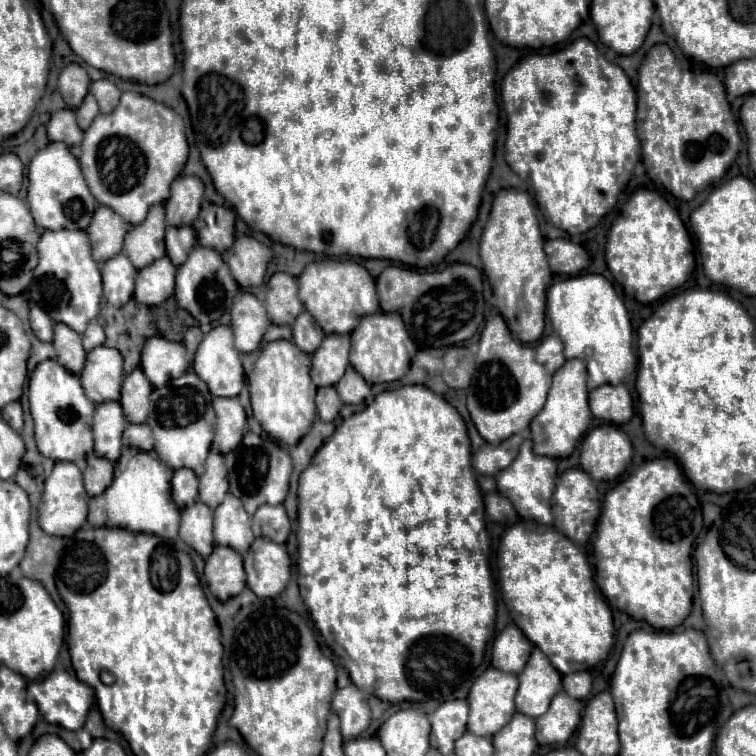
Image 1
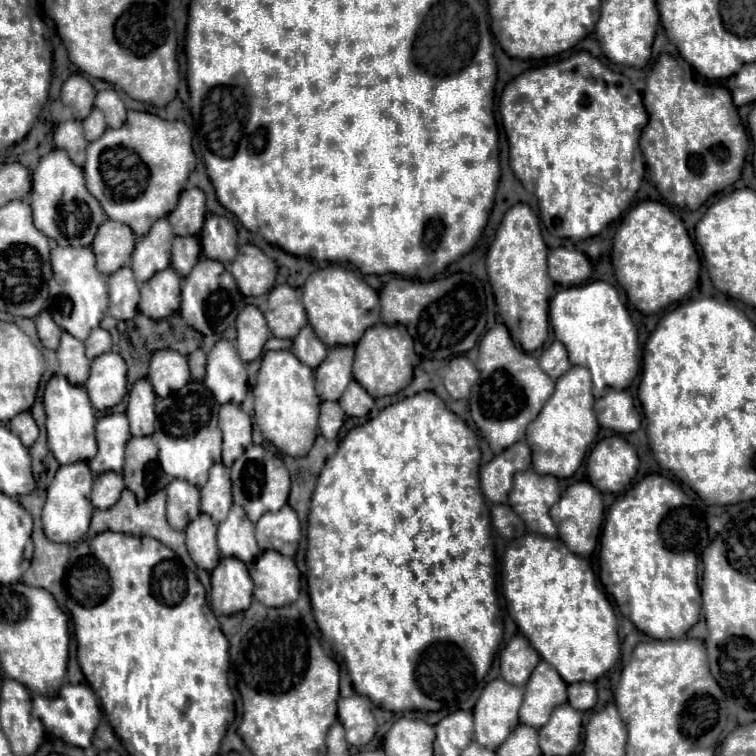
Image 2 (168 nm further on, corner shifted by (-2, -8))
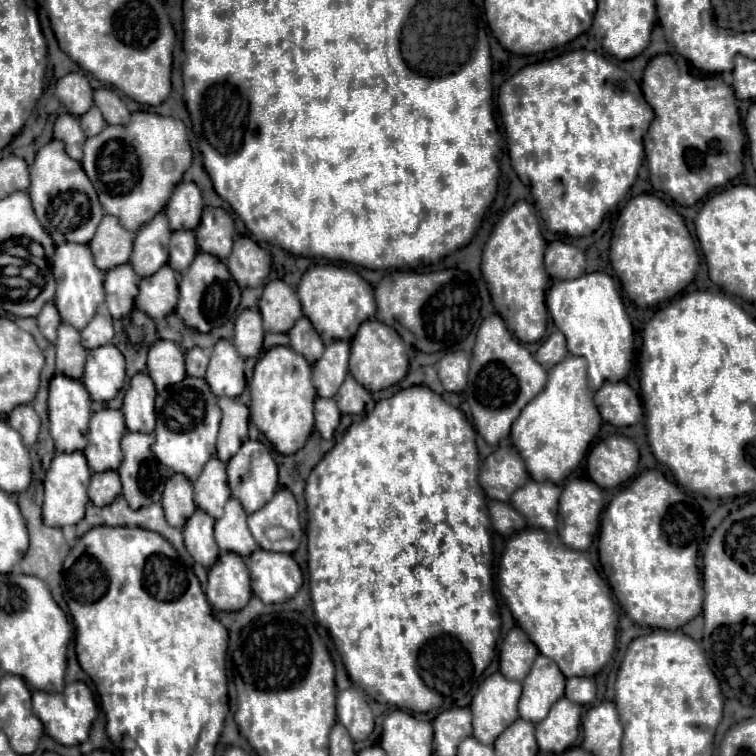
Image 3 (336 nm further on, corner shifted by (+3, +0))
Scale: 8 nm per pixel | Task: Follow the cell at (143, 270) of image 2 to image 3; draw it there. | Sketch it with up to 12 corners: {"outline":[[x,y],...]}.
{"outline":[[162,212],[136,232],[130,264],[152,276],[166,264],[170,226]]}

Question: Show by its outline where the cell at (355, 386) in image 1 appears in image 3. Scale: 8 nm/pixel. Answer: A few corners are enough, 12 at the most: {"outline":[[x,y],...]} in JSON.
{"outline":[[350,374],[334,396],[342,414],[364,413],[370,392]]}

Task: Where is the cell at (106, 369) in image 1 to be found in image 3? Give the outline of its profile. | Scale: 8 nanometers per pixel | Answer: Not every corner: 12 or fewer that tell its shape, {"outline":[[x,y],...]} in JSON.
{"outline":[[114,344],[88,352],[82,382],[92,400],[112,400],[124,384]]}

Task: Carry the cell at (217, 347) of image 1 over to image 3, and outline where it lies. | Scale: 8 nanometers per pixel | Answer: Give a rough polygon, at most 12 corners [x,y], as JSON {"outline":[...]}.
{"outline":[[230,340],[212,348],[206,382],[216,396],[242,394],[244,358]]}

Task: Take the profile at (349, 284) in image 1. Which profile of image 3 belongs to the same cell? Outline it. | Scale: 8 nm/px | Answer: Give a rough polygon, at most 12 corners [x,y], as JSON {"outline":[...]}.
{"outline":[[334,264],[298,284],[324,344],[352,340],[376,312],[372,286]]}

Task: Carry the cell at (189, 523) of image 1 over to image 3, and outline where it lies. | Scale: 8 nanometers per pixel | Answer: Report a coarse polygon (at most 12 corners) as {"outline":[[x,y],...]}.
{"outline":[[196,510],[182,528],[188,554],[204,568],[218,558],[214,518]]}

